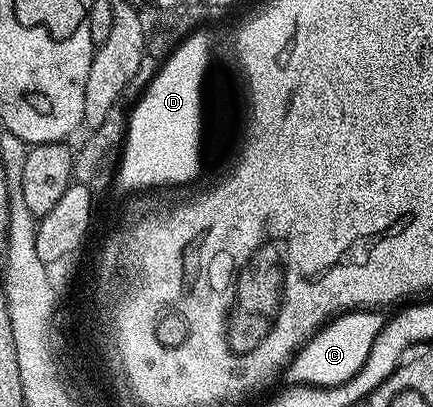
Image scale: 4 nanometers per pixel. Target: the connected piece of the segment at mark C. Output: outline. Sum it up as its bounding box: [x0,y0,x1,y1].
[286,308,386,386]

